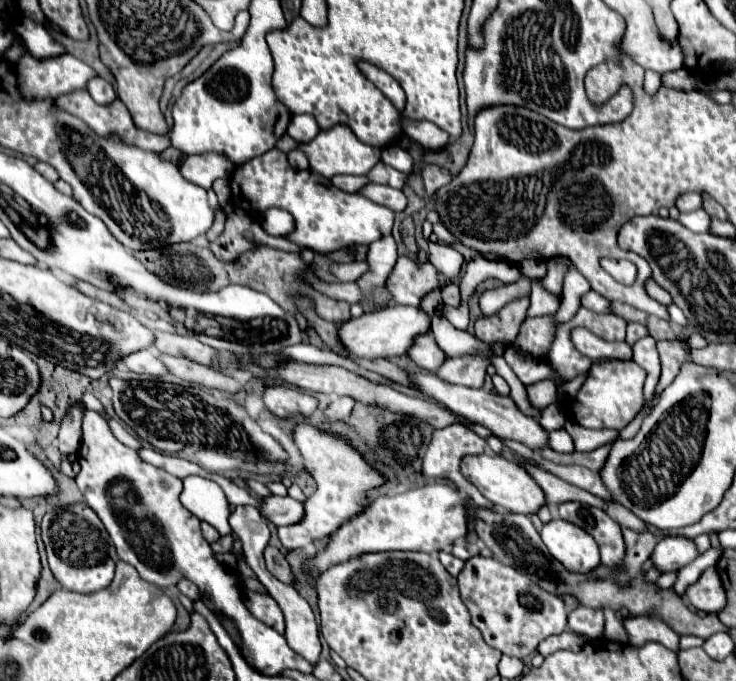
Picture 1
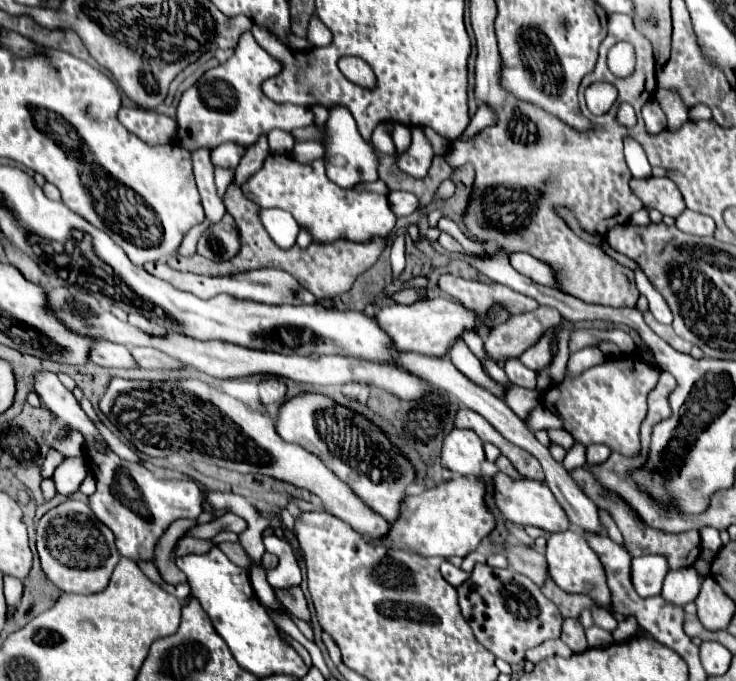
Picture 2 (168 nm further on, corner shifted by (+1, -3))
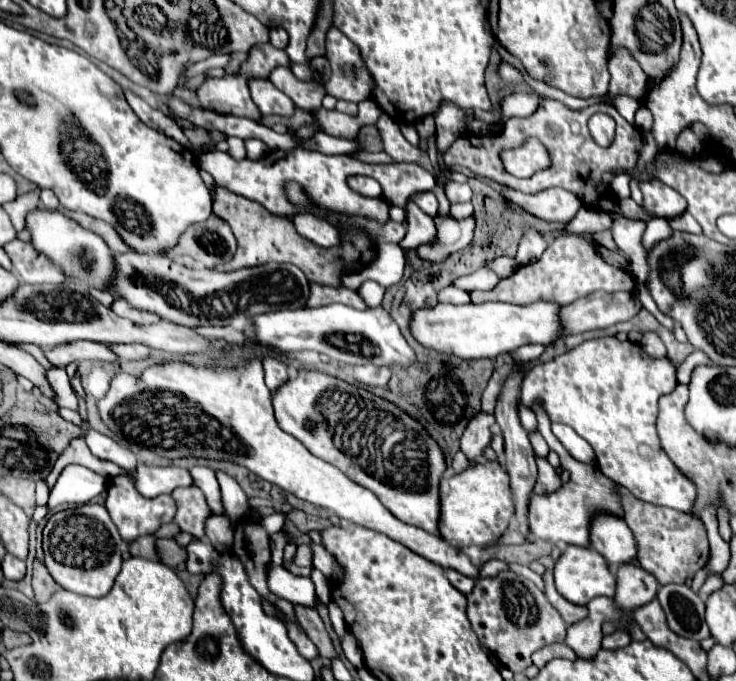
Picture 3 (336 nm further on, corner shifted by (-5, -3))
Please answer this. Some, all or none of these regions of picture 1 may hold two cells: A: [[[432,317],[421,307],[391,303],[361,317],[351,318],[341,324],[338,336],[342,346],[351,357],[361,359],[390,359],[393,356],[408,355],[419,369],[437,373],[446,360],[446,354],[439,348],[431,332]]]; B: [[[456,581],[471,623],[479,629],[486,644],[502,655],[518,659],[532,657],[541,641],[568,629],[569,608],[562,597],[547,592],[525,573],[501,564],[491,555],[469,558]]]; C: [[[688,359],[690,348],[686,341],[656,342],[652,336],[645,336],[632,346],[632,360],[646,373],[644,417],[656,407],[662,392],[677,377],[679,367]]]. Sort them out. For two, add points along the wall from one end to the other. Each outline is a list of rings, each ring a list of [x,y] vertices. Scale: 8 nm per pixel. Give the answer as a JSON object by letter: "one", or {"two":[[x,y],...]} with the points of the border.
{"A":{"two":[[431,332],[419,337],[408,354]]},"B":"one","C":{"two":[[656,342],[655,346],[659,356],[660,372],[652,397],[647,402]]}}

